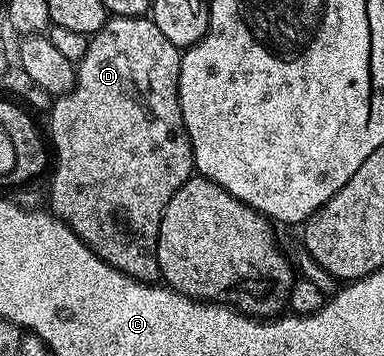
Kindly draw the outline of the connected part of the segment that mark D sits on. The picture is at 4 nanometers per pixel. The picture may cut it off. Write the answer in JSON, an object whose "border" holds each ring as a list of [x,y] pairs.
{"border":[[[112,16],[105,22],[97,34],[91,35],[88,48],[76,66],[76,86],[69,94],[61,94],[53,101],[50,113],[47,115],[48,126],[52,129],[50,146],[54,151],[54,169],[52,174],[52,206],[51,213],[55,214],[61,222],[66,223],[81,240],[91,248],[106,264],[110,264],[118,272],[130,276],[139,282],[156,284],[161,281],[160,265],[156,249],[158,248],[158,232],[162,224],[162,216],[166,212],[166,204],[186,184],[186,180],[193,177],[194,163],[192,160],[192,145],[190,136],[182,120],[182,108],[178,96],[178,76],[180,75],[181,47],[170,44],[166,35],[152,22],[151,17],[131,18],[130,16]]]}

